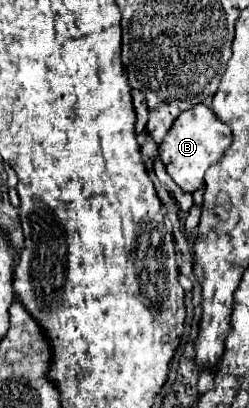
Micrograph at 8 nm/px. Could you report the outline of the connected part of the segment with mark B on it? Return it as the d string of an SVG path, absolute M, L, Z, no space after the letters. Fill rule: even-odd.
M196 105L178 115L172 129L158 145L158 153L166 165L166 171L172 177L172 181L184 193L194 193L204 185L206 169L212 167L214 163L218 163L218 159L222 159L222 155L226 153L230 143L232 143L230 127L222 125L216 119L216 115L212 113L212 109L208 109L206 105Z

